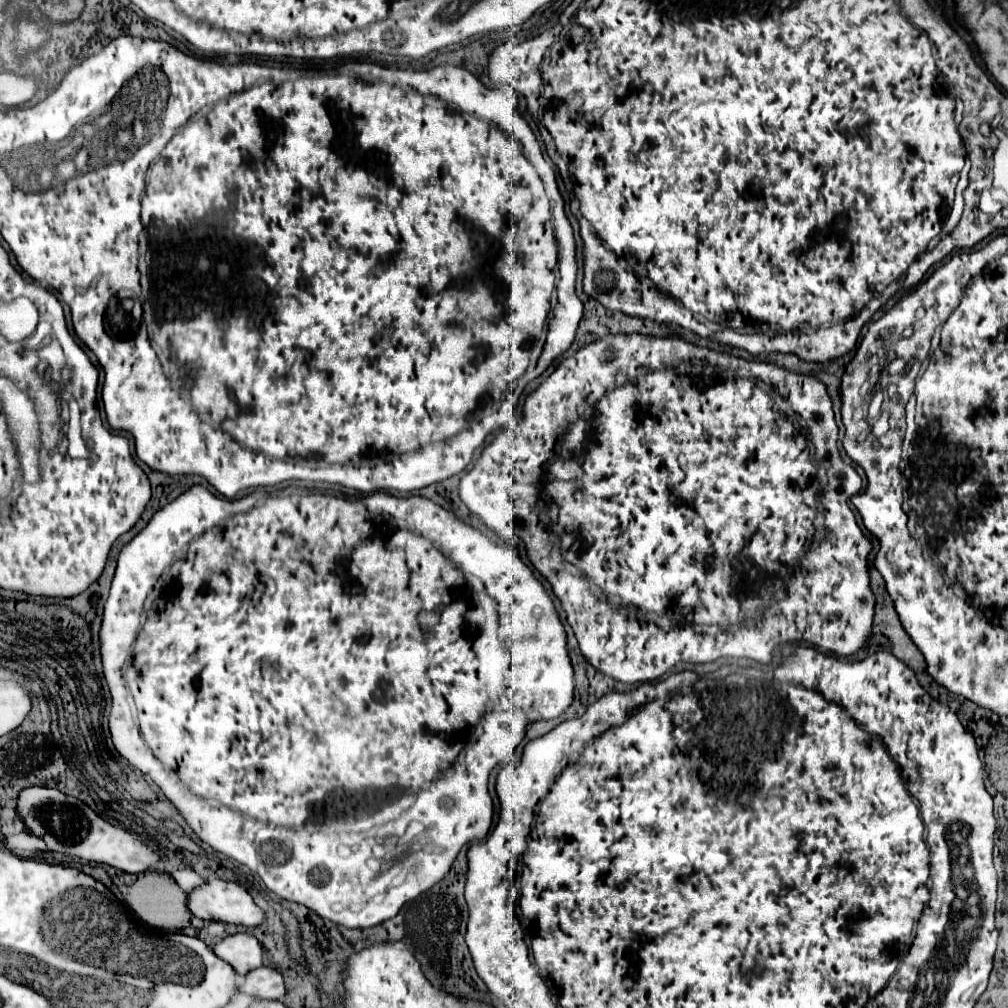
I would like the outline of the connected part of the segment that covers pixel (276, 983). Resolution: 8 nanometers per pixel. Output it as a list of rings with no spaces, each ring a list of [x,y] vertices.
[[[260,967],[260,969],[254,969],[254,973],[248,973],[248,977],[240,979],[240,991],[260,999],[284,1001],[286,983],[280,971],[272,967]]]

